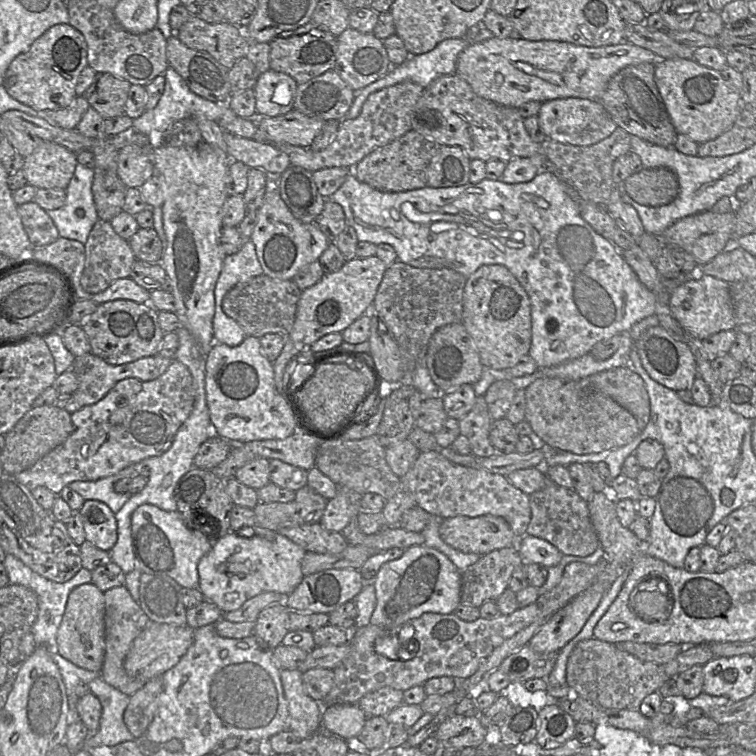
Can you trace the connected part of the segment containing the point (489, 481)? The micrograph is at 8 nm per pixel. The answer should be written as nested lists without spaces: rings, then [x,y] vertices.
[[[439,450],[421,452],[408,472],[400,478],[401,490],[411,493],[419,507],[440,518],[493,515],[503,518],[519,538],[526,535],[531,520],[529,495],[510,483],[506,476],[482,468],[455,464]]]

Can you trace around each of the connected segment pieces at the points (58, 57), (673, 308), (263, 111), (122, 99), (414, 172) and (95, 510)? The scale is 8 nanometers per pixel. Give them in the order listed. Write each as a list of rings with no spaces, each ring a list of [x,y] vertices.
[[[56,24],[36,39],[27,52],[10,63],[3,87],[12,98],[35,110],[59,110],[68,107],[76,98],[79,75],[87,66],[84,36],[70,24]]]
[[[710,275],[688,280],[672,290],[668,309],[686,335],[702,340],[724,330],[735,330],[735,318],[729,284]]]
[[[269,69],[260,74],[253,87],[257,116],[274,117],[292,110],[297,85],[282,72]]]
[[[109,73],[97,74],[83,94],[91,108],[103,119],[124,115],[131,84]]]
[[[410,130],[390,143],[377,147],[354,167],[346,167],[361,182],[384,192],[401,192],[427,187],[428,158],[425,142],[432,142],[423,135]]]
[[[86,500],[79,513],[86,540],[101,550],[110,551],[118,538],[115,513],[98,500]]]

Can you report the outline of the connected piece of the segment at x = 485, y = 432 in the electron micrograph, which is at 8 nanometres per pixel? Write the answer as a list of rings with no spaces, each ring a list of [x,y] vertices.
[[[479,396],[470,412],[458,421],[460,434],[468,439],[472,454],[477,458],[504,454],[489,440],[489,431],[493,421],[484,397]]]

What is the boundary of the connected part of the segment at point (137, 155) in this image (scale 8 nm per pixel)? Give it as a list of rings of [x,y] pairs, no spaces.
[[[153,145],[123,147],[118,154],[118,175],[127,188],[140,188],[155,174]]]

